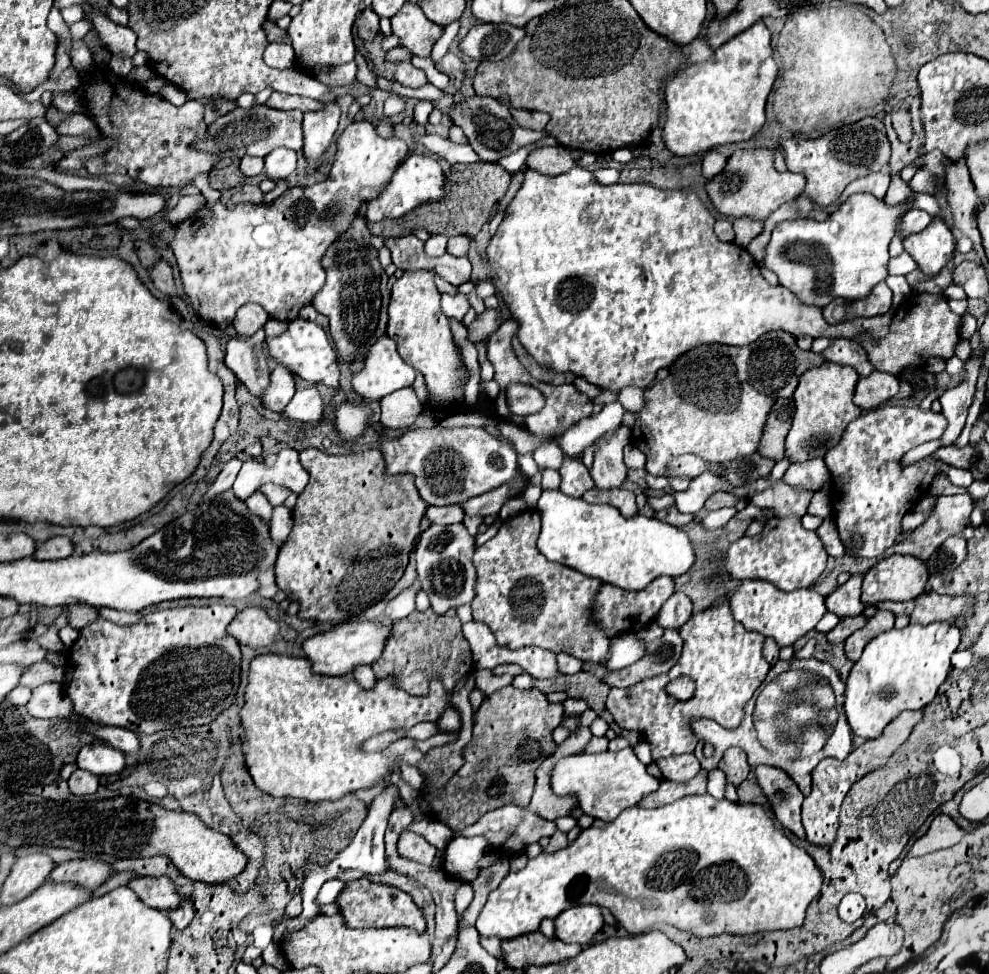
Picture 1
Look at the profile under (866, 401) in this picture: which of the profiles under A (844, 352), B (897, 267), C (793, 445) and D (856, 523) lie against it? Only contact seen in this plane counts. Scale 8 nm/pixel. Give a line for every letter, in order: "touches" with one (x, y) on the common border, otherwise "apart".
A: touches (868, 375)
B: apart
C: touches (853, 397)
D: touches (874, 408)

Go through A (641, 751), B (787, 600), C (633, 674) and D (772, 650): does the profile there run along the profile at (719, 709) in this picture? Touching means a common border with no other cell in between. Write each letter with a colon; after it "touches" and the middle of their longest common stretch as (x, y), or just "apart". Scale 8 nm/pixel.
A: touches (650, 749)
B: touches (741, 622)
C: touches (659, 674)
D: touches (764, 655)

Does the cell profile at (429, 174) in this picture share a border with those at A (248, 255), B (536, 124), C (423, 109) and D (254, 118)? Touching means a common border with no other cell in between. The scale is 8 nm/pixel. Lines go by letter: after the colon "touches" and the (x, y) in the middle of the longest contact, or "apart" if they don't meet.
A: touches (390, 179)
B: apart
C: apart
D: apart

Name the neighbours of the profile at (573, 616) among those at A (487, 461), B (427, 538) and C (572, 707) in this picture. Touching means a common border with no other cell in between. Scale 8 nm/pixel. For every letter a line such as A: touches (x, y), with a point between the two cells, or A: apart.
A: apart
B: touches (475, 576)
C: apart

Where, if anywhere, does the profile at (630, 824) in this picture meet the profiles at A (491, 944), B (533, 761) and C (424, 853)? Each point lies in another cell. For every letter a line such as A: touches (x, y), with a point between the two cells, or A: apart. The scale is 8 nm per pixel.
A: touches (490, 937)
B: apart
C: apart

